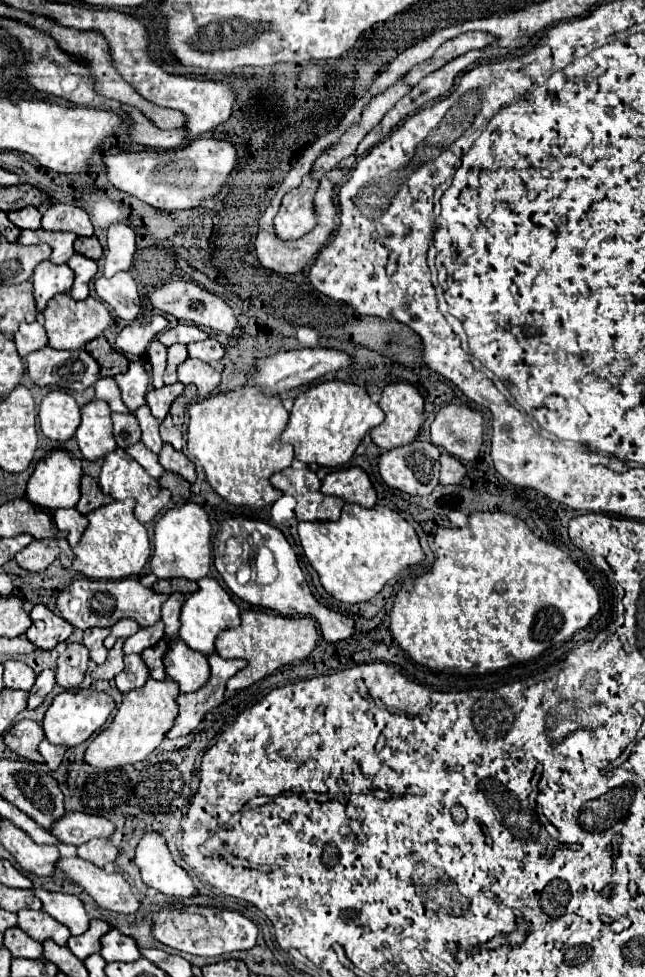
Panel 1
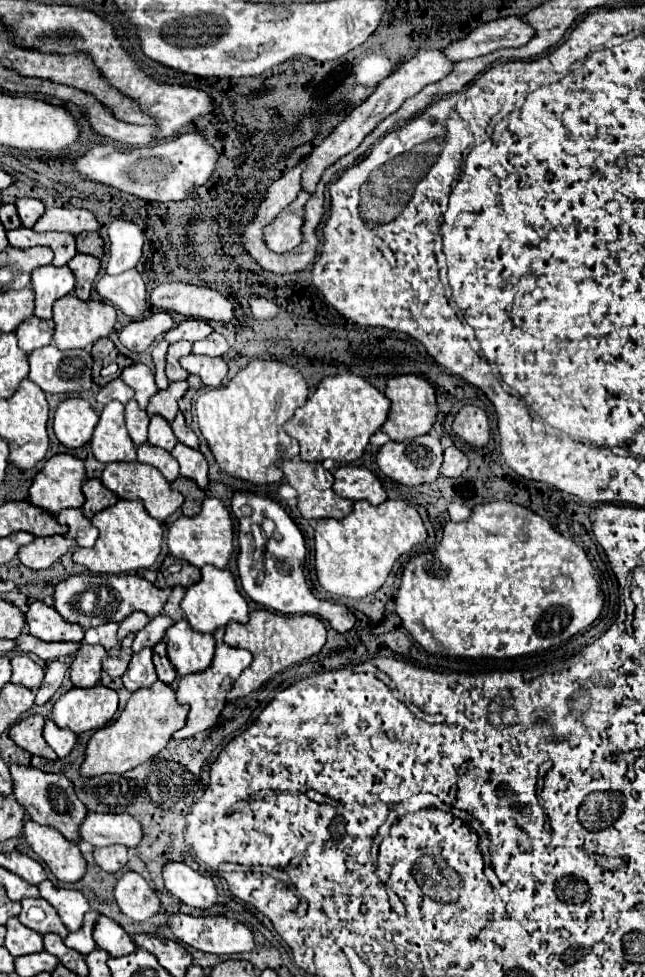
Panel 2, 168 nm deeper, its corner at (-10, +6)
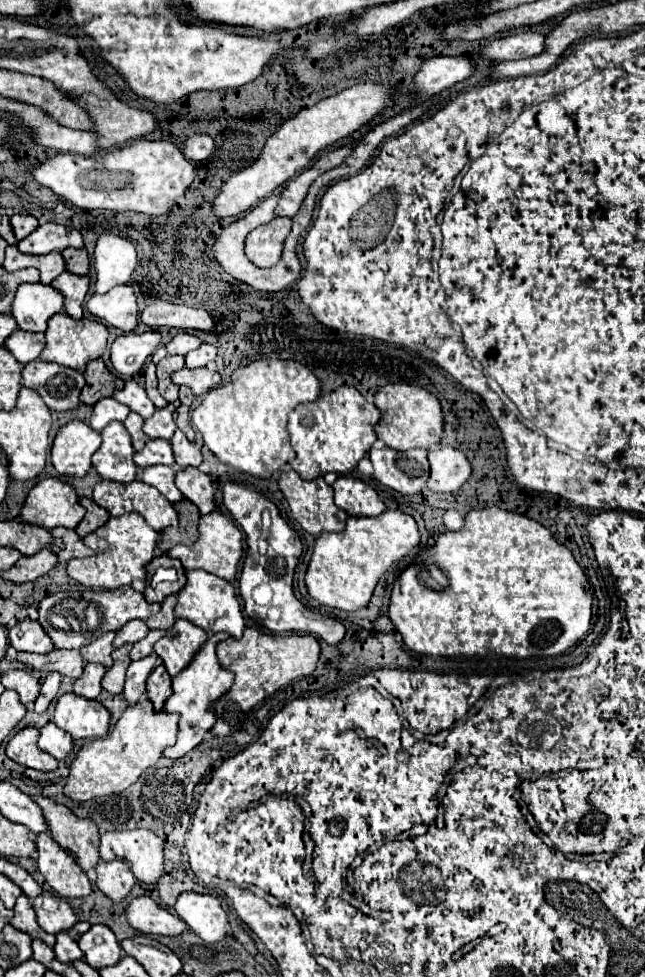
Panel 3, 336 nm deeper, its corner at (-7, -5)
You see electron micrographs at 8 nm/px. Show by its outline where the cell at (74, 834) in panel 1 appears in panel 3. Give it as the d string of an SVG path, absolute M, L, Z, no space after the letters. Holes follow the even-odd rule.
M150 829L104 833L100 857L128 863L136 879L146 885L156 885L164 873L164 841Z

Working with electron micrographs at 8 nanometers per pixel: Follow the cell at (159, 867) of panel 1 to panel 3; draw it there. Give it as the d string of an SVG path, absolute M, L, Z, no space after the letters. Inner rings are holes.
M182 893L174 905L178 917L208 945L228 937L228 915L220 901L210 895Z

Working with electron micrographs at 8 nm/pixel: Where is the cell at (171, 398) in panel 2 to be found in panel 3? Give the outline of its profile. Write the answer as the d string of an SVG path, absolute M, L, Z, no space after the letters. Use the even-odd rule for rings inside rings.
M178 401L166 405L164 409L156 409L156 413L150 419L146 419L144 433L150 439L170 439L176 431L176 423L172 419L172 413L176 411L176 407L178 407Z

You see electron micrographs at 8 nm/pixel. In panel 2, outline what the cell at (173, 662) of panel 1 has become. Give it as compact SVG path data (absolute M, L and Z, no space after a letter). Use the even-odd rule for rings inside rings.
M179 620L165 636L167 656L181 678L187 674L205 672L205 668L211 666L215 654L213 634L199 634L191 630L187 620Z

